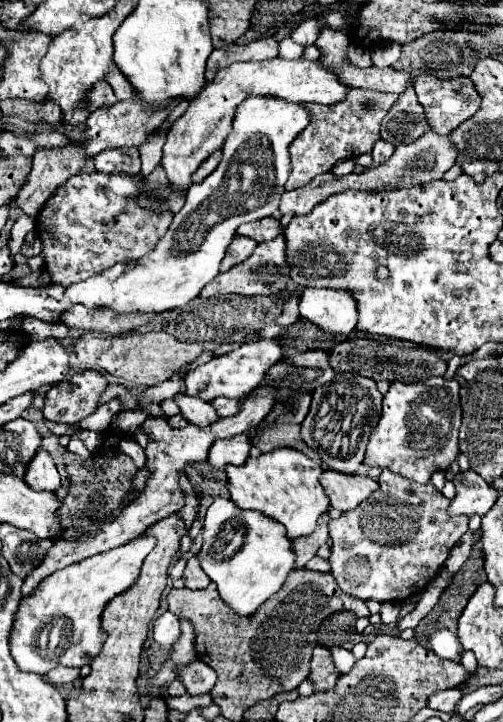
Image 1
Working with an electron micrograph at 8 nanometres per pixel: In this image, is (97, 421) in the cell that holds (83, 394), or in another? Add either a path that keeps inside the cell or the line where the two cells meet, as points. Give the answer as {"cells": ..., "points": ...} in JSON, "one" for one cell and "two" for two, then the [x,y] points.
{"cells":"two","points":[[73,425],[80,422],[81,420],[84,420],[86,417],[96,412],[96,410],[98,410],[98,408],[101,405]]}

